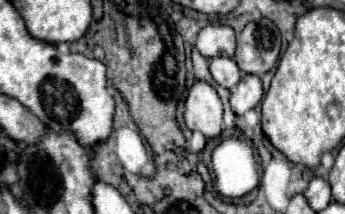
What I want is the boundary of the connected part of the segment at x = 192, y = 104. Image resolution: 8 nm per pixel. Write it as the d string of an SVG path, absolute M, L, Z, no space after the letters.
M196 82L186 98L184 122L190 130L198 130L206 140L218 138L224 130L222 102L216 90L206 82Z

